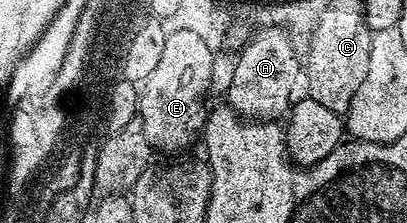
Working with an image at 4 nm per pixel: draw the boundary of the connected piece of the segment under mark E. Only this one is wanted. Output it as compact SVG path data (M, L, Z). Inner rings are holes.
M172 29L166 35L162 57L138 93L142 134L152 149L177 152L204 131L208 109L203 104L207 80L213 76L213 53L206 40L191 30Z

